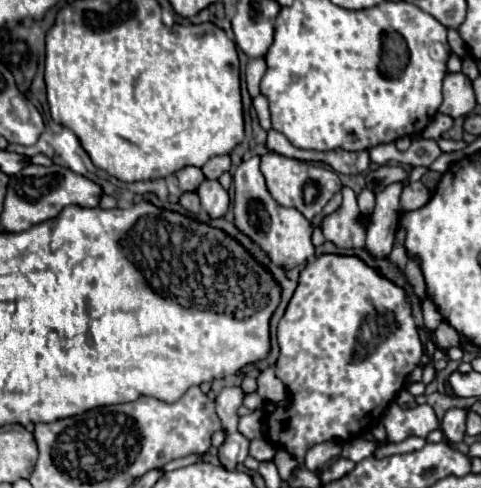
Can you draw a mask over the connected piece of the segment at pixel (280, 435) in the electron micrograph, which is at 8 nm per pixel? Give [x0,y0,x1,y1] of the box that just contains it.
[266,255,424,467]

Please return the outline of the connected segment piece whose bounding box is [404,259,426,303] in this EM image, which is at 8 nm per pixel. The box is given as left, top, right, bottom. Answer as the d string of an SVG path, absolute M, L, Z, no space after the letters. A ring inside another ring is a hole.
M408 259L406 265L406 281L412 285L416 297L420 299L420 303L426 299L426 291L424 291L424 279L422 279L422 271L418 267L418 259Z

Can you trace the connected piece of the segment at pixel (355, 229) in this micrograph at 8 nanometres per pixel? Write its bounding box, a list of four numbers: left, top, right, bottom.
[322,187,366,249]

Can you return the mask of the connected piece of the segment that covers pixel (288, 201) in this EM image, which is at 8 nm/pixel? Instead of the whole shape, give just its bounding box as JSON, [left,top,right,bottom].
[260,153,342,219]

